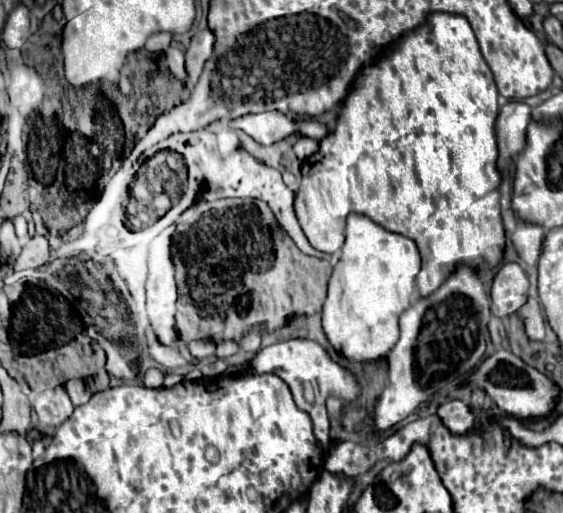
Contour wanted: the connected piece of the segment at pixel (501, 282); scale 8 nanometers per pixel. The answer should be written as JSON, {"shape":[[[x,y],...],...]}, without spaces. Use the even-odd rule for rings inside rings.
{"shape":[[[506,263],[492,283],[492,315],[508,317],[516,313],[528,299],[530,281],[518,263]]]}

